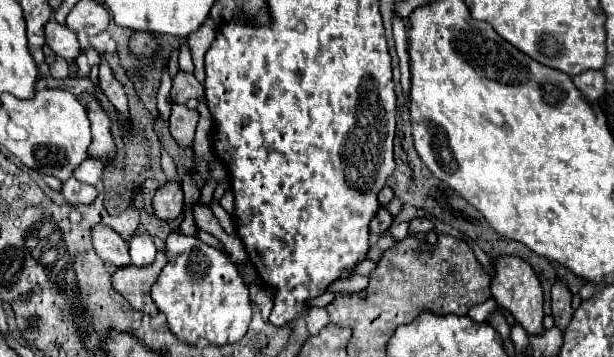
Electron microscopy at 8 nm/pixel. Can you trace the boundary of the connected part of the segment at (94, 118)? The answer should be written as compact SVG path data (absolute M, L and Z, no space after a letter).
M84 94L88 104L88 118L92 122L92 144L90 144L90 158L100 158L104 164L114 156L114 138L110 134L110 118L102 110L96 96Z

